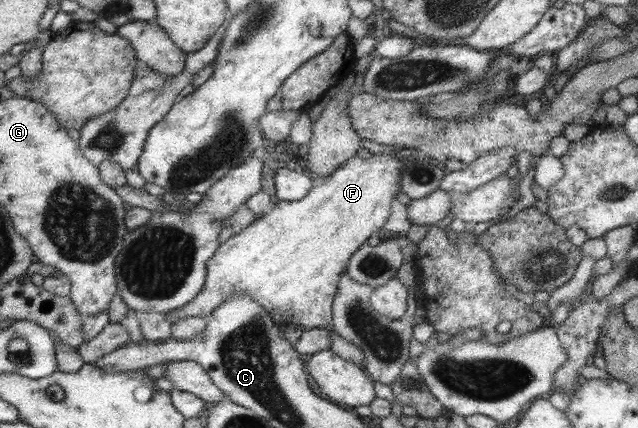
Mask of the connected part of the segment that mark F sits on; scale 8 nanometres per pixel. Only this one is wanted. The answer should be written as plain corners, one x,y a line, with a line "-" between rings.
395,153
388,155
372,155
369,159
353,157
347,160
345,164
339,166
331,176
325,176
320,180
317,180
314,187
309,191
309,194
305,198
300,199
299,201
279,201
274,204
272,209
267,211
265,215
261,215
250,226
241,230
237,235
231,236
223,243
223,247
215,252
215,255
211,257
209,263
207,263
206,284
203,285
202,291
195,296
193,301
190,301
185,307
177,309
175,313
165,313
164,315
159,316
159,318
167,319
171,321
171,323
187,317
205,318
211,315
211,312
215,311
219,307
219,304
225,302
229,296
239,294
239,292
245,292
249,294
249,296
253,296
254,300
259,302
259,305
262,305
263,309
267,310
267,312
271,314
271,317
281,325
300,325
301,327
304,327
305,330
331,327
334,319
334,297
338,293
338,284
341,283
342,276
345,275
347,268
349,267
351,256
353,256
363,244
370,243
381,235
381,229
389,219
391,213
391,202
401,191
401,183
403,181
403,178
401,178
401,169
403,169
403,167
404,163
397,157
397,155
395,155

